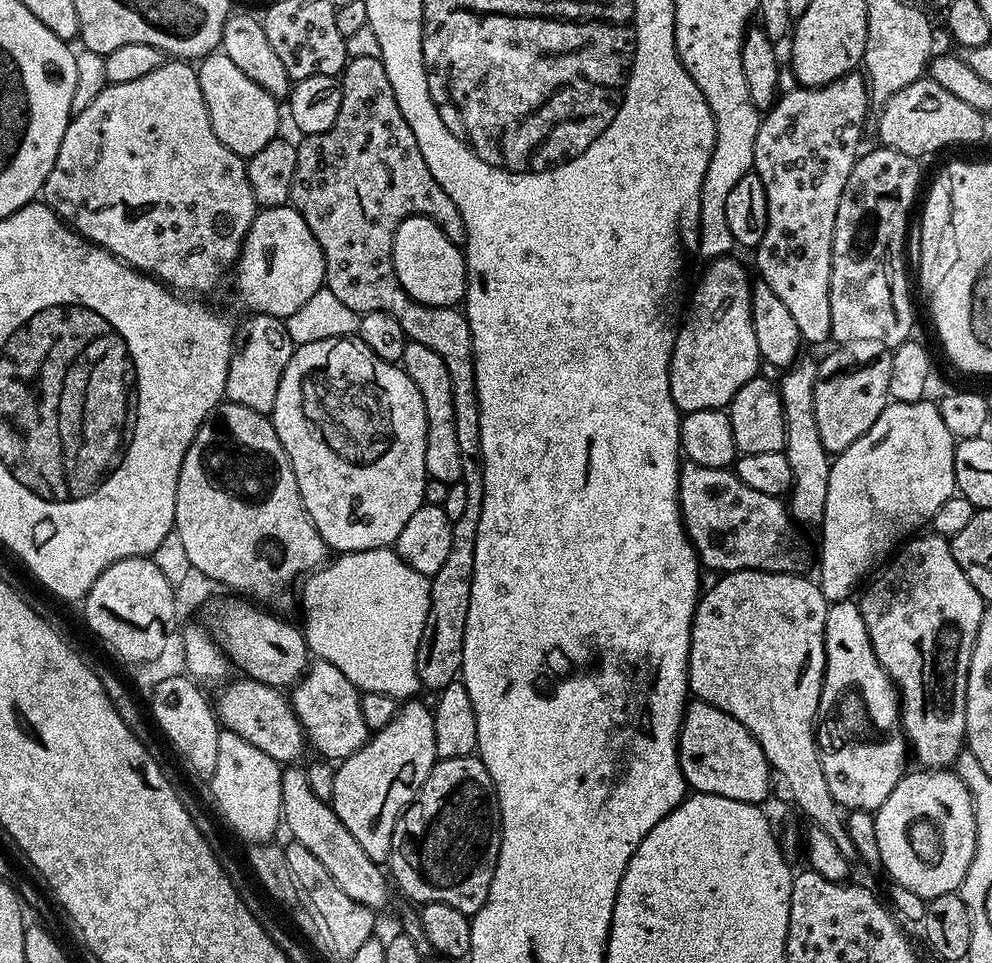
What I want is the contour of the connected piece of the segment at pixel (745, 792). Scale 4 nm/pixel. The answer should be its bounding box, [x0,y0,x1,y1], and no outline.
[678,699,770,806]

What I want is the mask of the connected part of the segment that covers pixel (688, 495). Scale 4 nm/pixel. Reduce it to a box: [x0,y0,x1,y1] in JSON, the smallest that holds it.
[678,462,807,574]

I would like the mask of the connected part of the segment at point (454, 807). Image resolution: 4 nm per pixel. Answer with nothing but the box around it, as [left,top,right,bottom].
[390,755,500,918]

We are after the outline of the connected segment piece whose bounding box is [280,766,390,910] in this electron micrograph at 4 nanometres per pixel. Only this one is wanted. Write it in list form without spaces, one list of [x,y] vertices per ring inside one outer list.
[[[300,766],[285,767],[280,773],[280,785],[282,786],[280,814],[283,827],[285,829],[288,827],[287,835],[293,840],[302,842],[302,846],[306,846],[306,850],[310,850],[310,854],[314,854],[314,858],[318,858],[318,862],[322,862],[322,866],[326,866],[330,878],[334,878],[334,882],[338,882],[338,886],[342,886],[342,890],[346,890],[346,894],[350,894],[350,898],[354,898],[354,902],[362,902],[362,906],[380,910],[380,907],[388,900],[388,884],[390,888],[390,880],[385,869],[383,872],[380,869],[383,867],[377,861],[372,860],[370,854],[366,854],[366,850],[362,850],[362,846],[358,846],[354,834],[350,834],[350,830],[346,830],[346,826],[342,826],[342,818],[338,818],[331,803],[318,798],[318,794],[314,794],[314,790],[310,790],[307,771],[303,767],[296,767]]]

